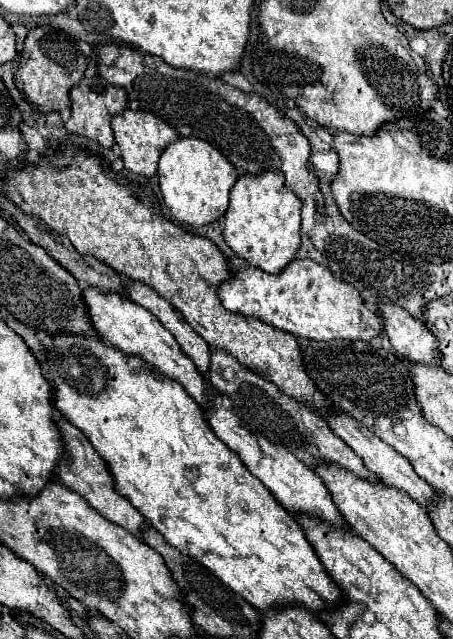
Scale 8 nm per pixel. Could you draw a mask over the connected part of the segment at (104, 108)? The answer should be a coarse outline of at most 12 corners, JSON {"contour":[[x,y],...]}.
{"contour":[[99,76],[71,88],[67,132],[111,148],[127,94]]}

